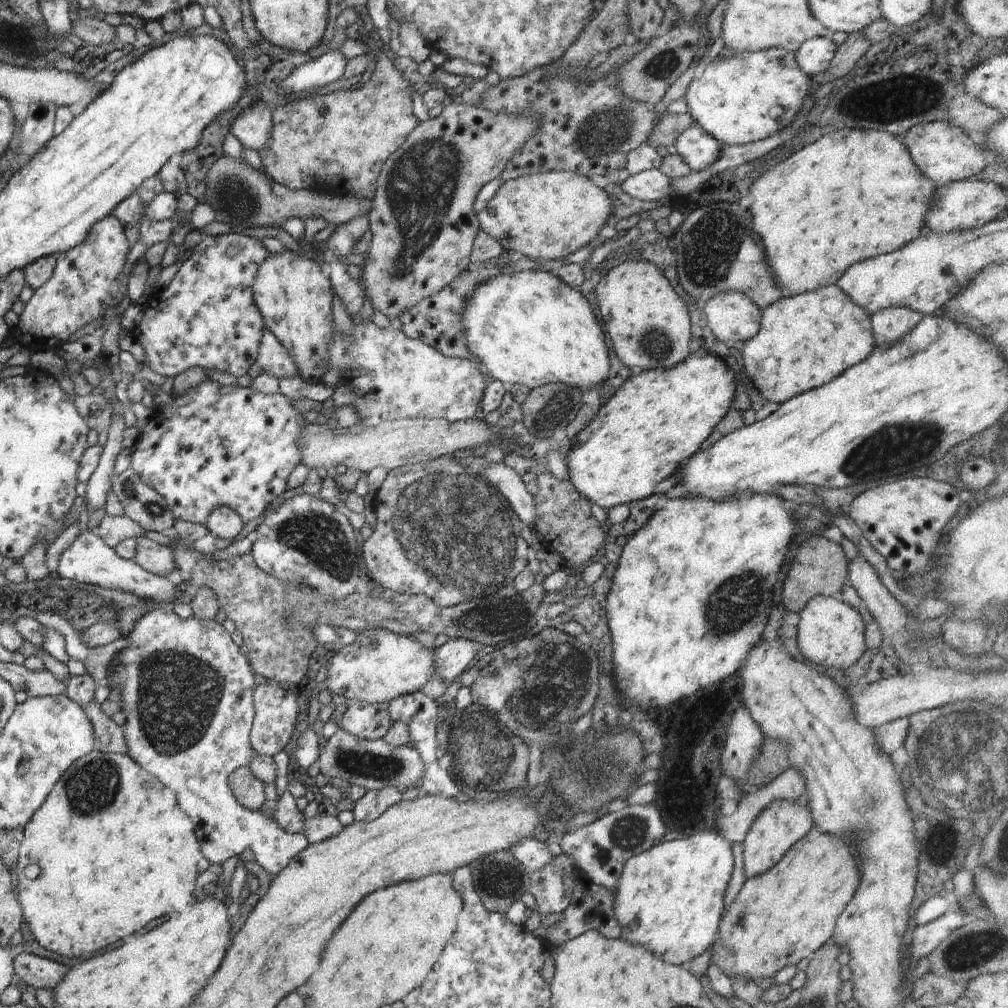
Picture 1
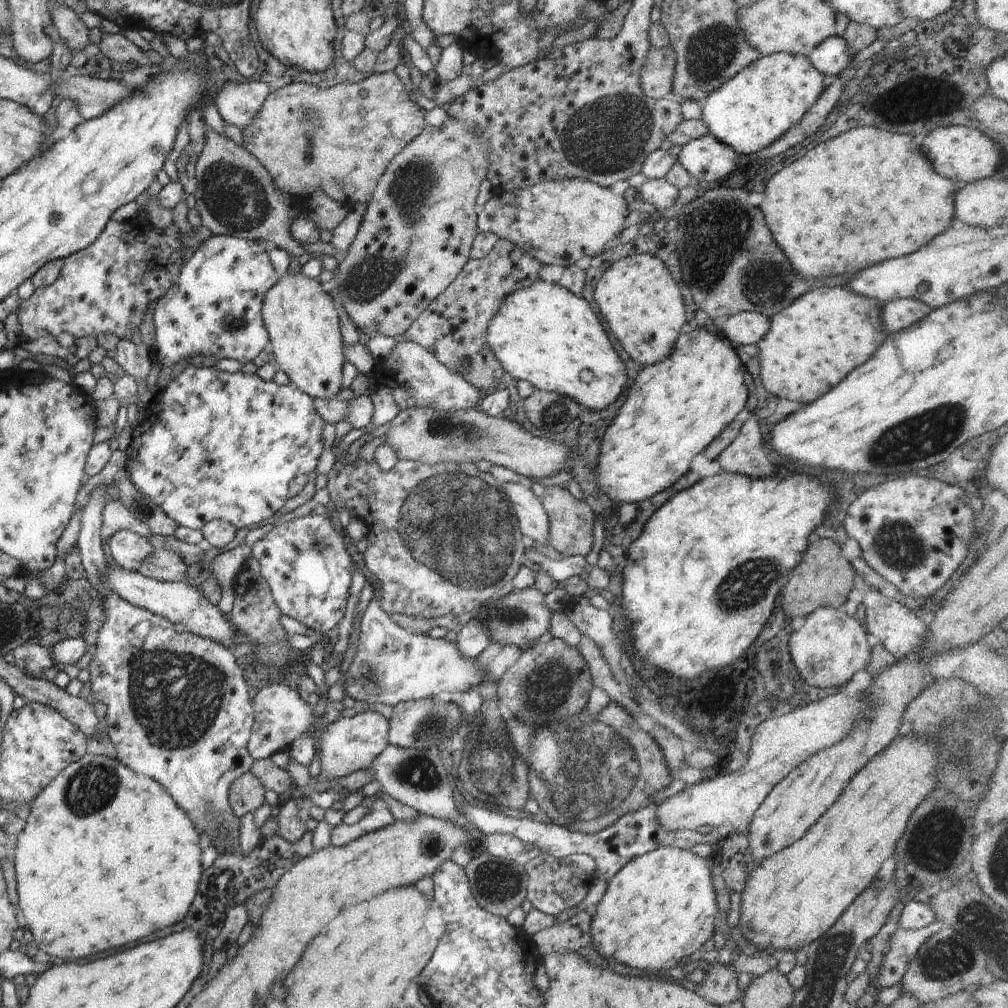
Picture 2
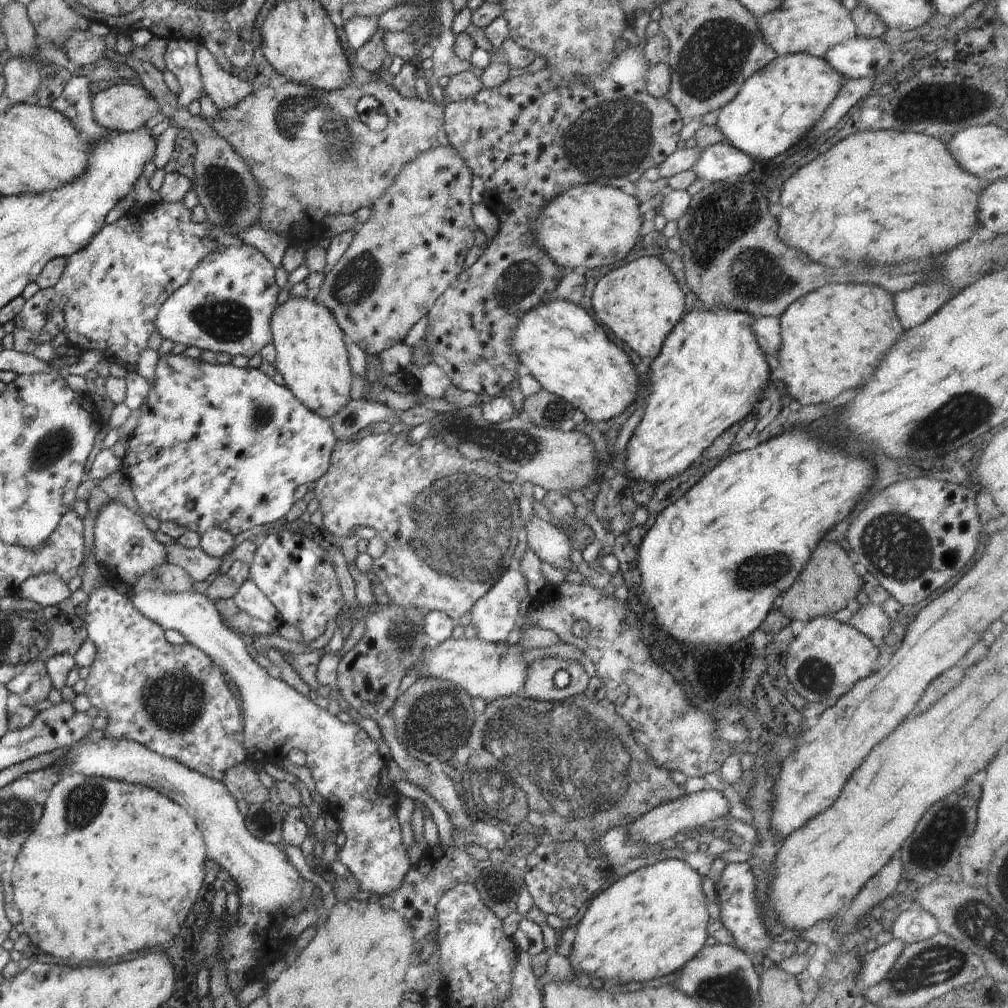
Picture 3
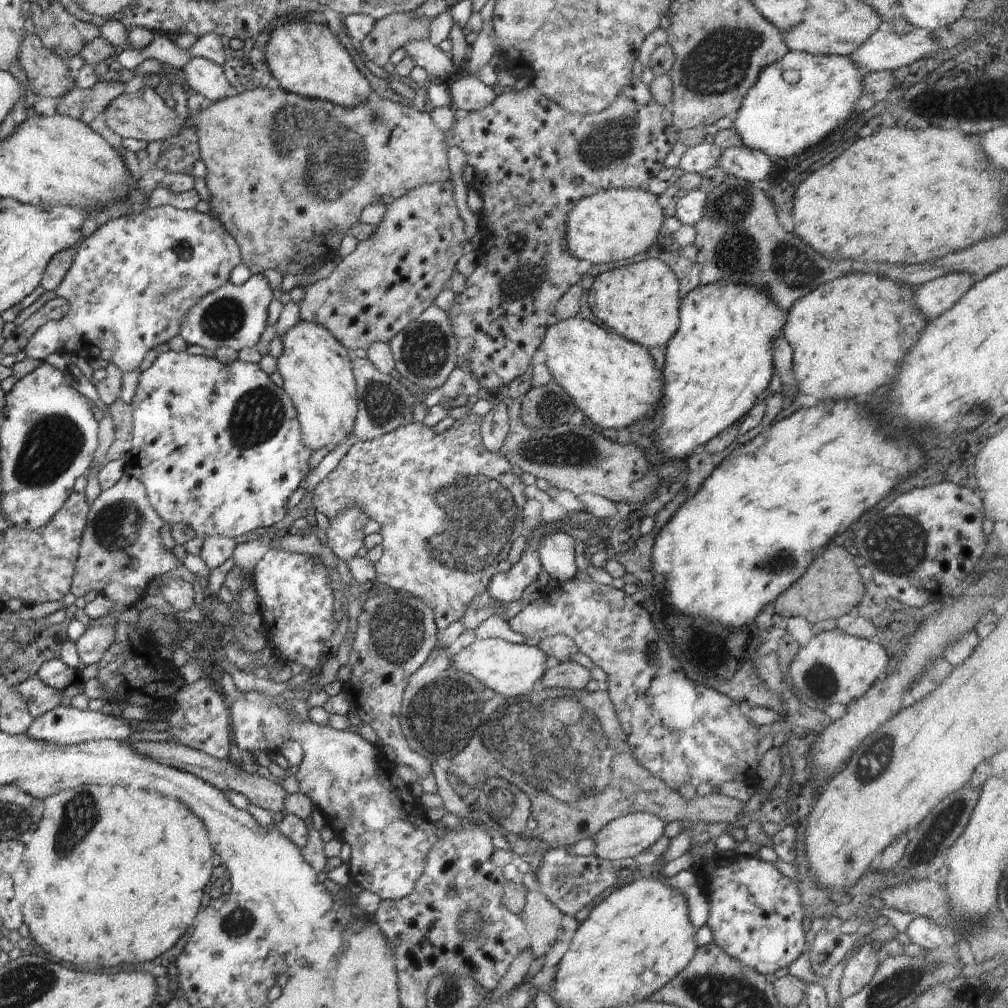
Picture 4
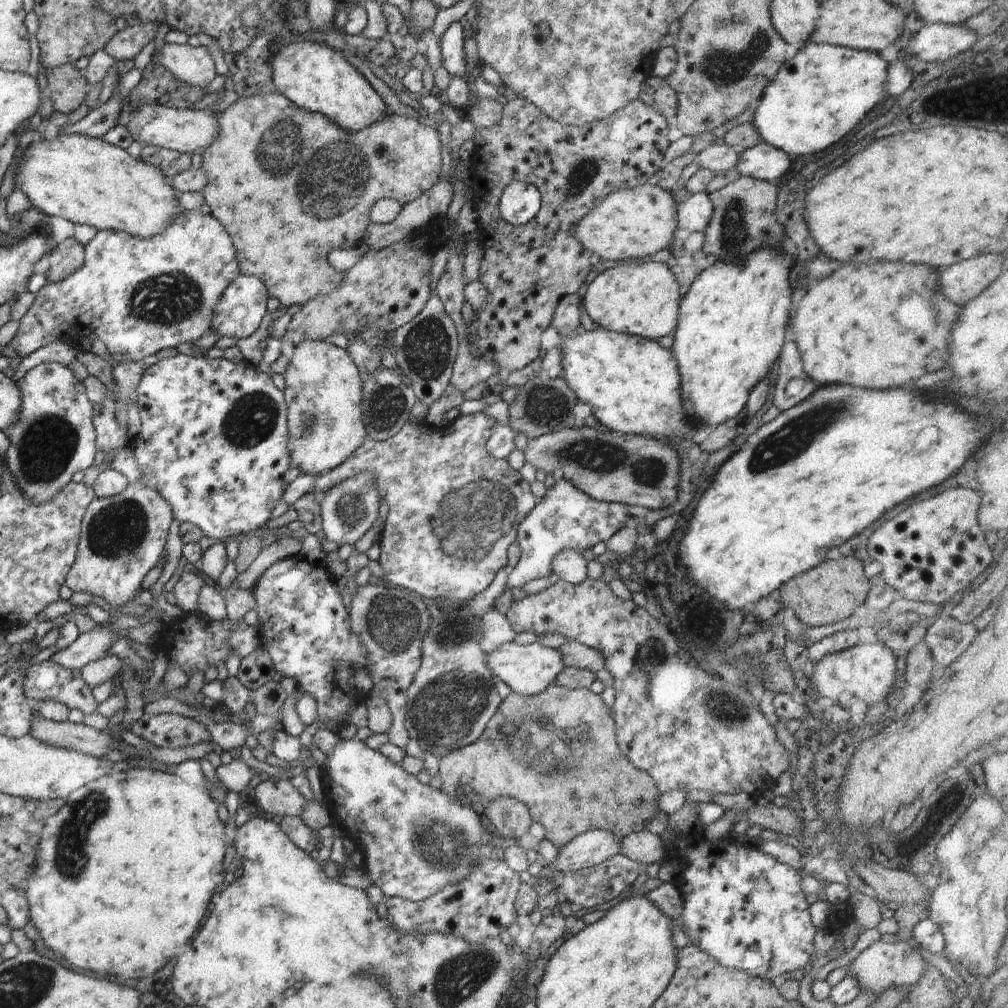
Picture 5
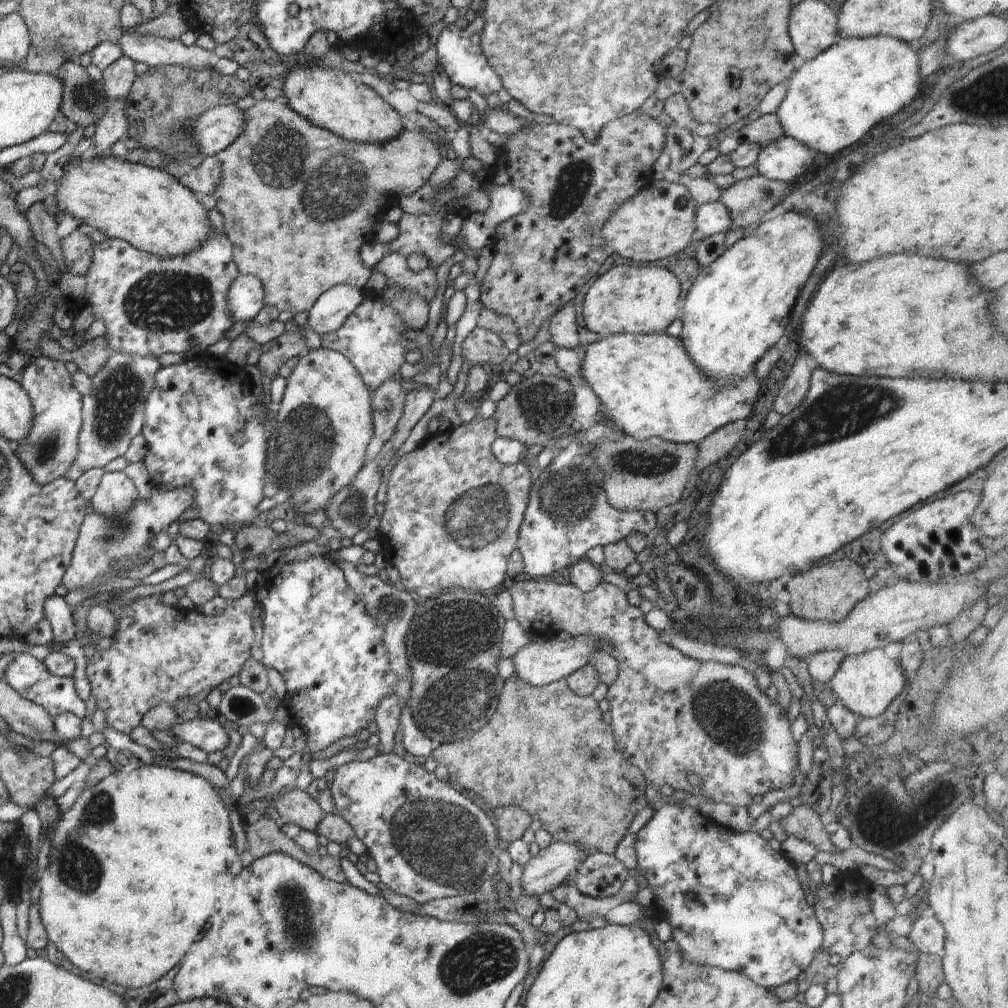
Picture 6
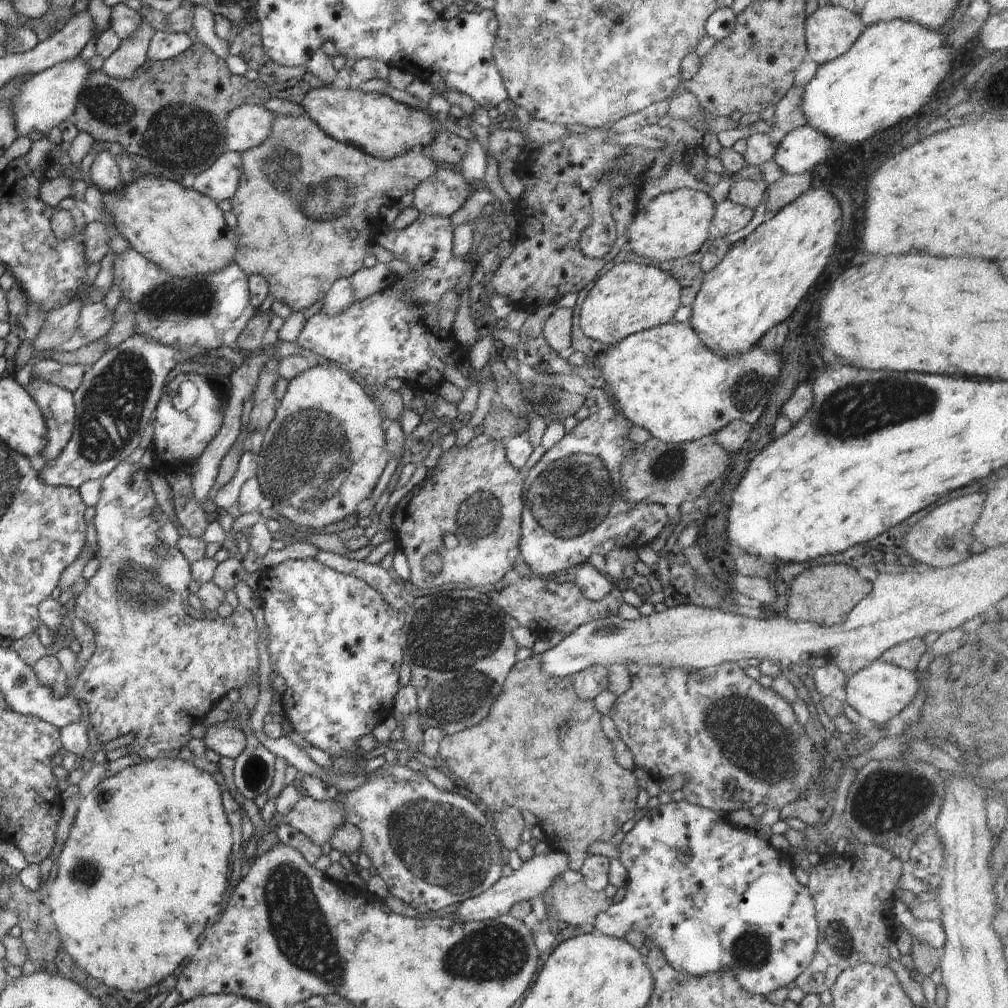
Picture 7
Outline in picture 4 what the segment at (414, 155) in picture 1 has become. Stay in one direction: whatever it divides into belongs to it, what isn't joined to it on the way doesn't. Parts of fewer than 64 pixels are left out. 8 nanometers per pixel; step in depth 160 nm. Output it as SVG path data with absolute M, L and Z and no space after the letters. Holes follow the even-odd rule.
M449 180L426 183L386 205L385 219L376 227L377 231L366 241L360 241L356 250L347 254L328 277L304 288L305 294L299 303L300 320L324 327L351 353L376 341L389 342L414 322L446 288L456 263L470 247L453 190Z

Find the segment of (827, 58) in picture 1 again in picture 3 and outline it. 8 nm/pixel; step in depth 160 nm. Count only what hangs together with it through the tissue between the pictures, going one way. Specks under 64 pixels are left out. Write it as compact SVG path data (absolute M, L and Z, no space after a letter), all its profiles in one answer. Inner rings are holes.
M854 36L841 40L823 57L845 78L882 74L890 64L890 48L880 37Z

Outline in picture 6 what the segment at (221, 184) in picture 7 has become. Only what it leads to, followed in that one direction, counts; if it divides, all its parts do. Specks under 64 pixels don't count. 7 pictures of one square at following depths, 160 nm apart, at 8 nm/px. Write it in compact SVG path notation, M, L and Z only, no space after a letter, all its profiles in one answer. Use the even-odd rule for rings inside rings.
M203 156L203 161L196 167L192 167L187 176L183 176L182 182L193 193L214 194L220 184L222 169L216 157Z

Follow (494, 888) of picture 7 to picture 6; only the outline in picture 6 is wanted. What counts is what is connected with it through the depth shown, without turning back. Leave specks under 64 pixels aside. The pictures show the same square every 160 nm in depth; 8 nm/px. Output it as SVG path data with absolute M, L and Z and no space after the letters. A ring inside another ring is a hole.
M553 841L545 849L540 849L538 854L533 856L528 864L525 864L519 880L522 885L521 894L539 897L542 893L552 892L558 885L567 882L570 874L586 858L588 855L576 843Z

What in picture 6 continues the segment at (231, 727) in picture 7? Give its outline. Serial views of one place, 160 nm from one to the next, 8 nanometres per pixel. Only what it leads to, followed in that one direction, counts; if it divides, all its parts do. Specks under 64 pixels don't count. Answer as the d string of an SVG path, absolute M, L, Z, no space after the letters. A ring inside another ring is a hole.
M216 717L196 718L189 722L180 722L170 733L176 736L180 743L190 742L207 753L219 750L224 752L229 743L226 727L220 724Z

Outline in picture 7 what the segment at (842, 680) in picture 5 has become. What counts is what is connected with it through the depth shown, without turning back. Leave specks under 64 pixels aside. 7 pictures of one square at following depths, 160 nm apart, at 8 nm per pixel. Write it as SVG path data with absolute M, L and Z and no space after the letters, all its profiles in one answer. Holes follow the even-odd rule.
M877 659L847 679L842 698L847 710L856 711L860 716L875 722L876 726L880 727L912 704L919 685L913 671Z

